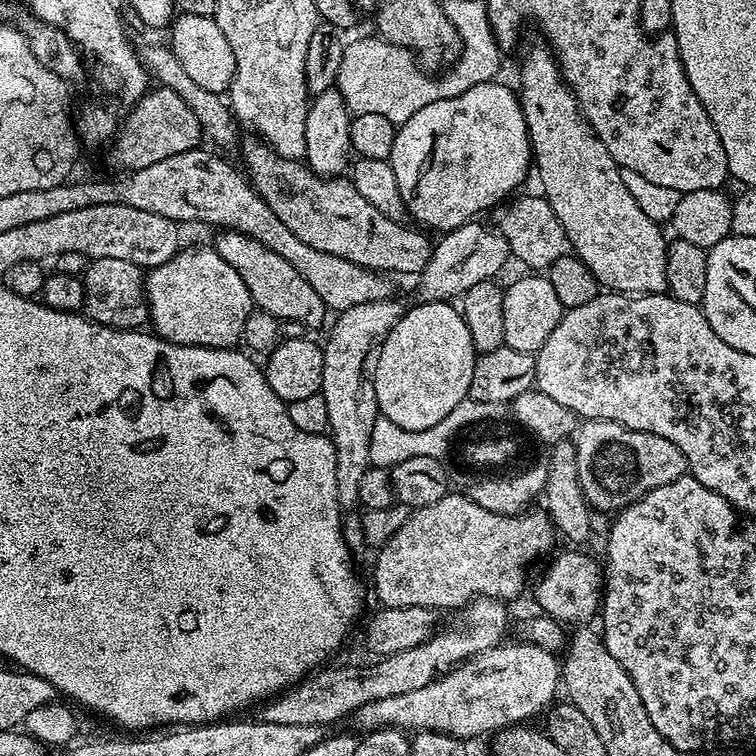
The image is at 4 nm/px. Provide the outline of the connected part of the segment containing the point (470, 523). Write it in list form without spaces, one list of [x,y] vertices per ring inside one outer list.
[[[447,494],[439,498],[432,506],[417,508],[402,522],[402,530],[390,538],[375,553],[376,569],[372,576],[376,579],[376,596],[386,608],[402,606],[422,606],[423,608],[460,608],[472,603],[477,598],[509,602],[524,588],[524,579],[528,576],[528,567],[539,556],[544,556],[558,539],[558,532],[553,527],[547,511],[532,512],[525,510],[515,516],[494,514],[470,502],[470,498],[459,494]]]

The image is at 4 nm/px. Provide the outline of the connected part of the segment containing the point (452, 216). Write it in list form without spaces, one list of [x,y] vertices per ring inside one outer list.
[[[500,83],[470,86],[470,90],[454,98],[430,102],[430,106],[422,106],[414,118],[397,127],[390,163],[407,215],[413,216],[417,225],[425,224],[420,225],[425,229],[437,228],[437,233],[443,234],[463,224],[471,224],[479,217],[476,216],[479,212],[492,207],[495,209],[501,202],[507,201],[513,195],[511,192],[527,178],[534,157],[526,118],[519,95]]]

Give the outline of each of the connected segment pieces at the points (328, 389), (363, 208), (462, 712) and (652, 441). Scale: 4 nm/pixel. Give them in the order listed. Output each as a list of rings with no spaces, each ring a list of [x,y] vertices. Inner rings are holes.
[[[398,299],[364,302],[362,305],[350,306],[349,309],[341,311],[336,316],[337,320],[331,321],[332,329],[330,329],[331,324],[327,329],[328,341],[323,341],[322,344],[324,357],[322,358],[322,382],[319,394],[322,398],[326,398],[326,411],[330,414],[328,432],[335,459],[335,482],[339,506],[344,512],[355,511],[359,505],[358,484],[362,482],[362,477],[370,466],[370,430],[374,430],[374,422],[380,415],[376,397],[376,367],[380,351],[390,330],[394,330],[394,326],[404,317],[406,311],[406,304]]]
[[[259,138],[243,141],[244,160],[248,163],[246,169],[247,179],[273,210],[274,214],[281,219],[283,226],[290,230],[298,242],[313,247],[314,250],[322,251],[325,255],[336,255],[346,259],[360,267],[368,268],[376,273],[393,274],[392,272],[412,272],[418,274],[426,266],[432,256],[433,241],[423,236],[423,231],[415,227],[403,228],[405,225],[399,220],[386,218],[382,210],[370,206],[362,194],[352,185],[348,178],[325,178],[313,172],[304,160],[287,160],[277,156],[276,151],[265,144]]]
[[[527,642],[519,643],[499,644],[482,651],[421,689],[367,703],[354,718],[366,732],[394,727],[404,732],[444,733],[463,740],[519,725],[555,699],[562,676],[559,659],[553,653]]]
[[[584,420],[574,433],[580,458],[581,490],[589,505],[598,513],[619,513],[621,508],[641,500],[650,490],[666,486],[688,472],[682,450],[658,434],[630,430],[609,420]]]

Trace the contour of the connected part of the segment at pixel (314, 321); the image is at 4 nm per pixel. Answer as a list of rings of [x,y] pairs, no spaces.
[[[224,230],[219,235],[221,236],[214,241],[216,253],[226,262],[230,262],[234,270],[238,270],[238,278],[246,282],[246,290],[250,290],[252,303],[259,311],[270,314],[281,322],[289,320],[292,324],[301,324],[304,328],[325,327],[330,316],[329,306],[310,286],[310,282],[290,264],[288,257],[276,254],[246,233]]]

